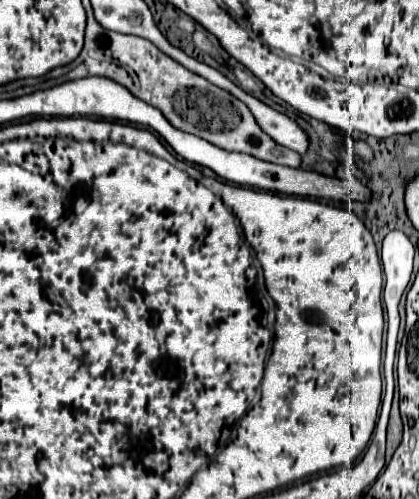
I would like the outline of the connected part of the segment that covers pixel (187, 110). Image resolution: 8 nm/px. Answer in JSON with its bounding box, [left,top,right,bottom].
[65,33,301,167]

